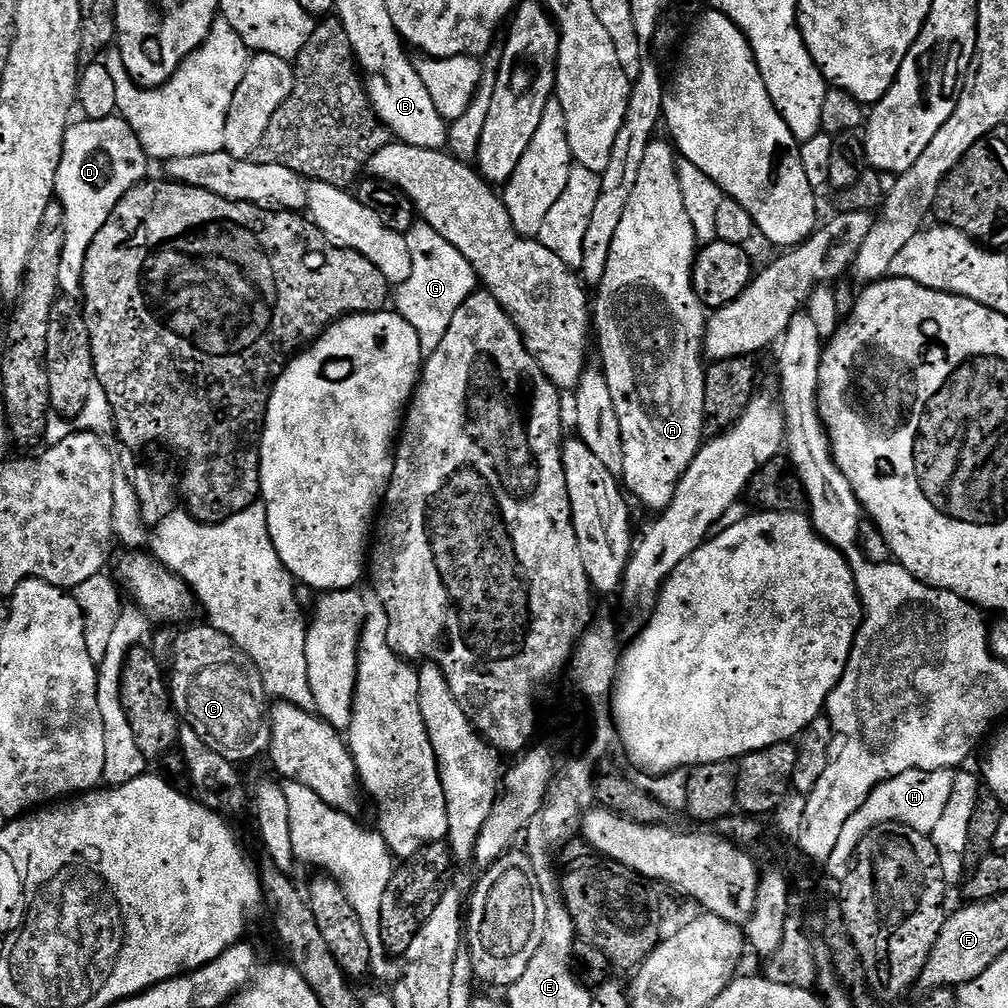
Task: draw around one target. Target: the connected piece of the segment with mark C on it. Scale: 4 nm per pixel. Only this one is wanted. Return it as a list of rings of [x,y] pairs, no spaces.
[[[188,630],[175,637],[170,653],[170,661],[172,660],[172,672],[170,668],[170,691],[172,694],[172,702],[176,705],[176,715],[180,717],[181,721],[187,727],[194,730],[194,734],[198,734],[198,738],[202,738],[202,742],[206,742],[206,746],[210,746],[210,750],[218,750],[218,754],[222,754],[222,758],[232,761],[233,764],[240,766],[243,765],[243,760],[252,760],[255,756],[264,756],[270,746],[270,738],[272,737],[271,731],[266,730],[266,704],[264,708],[264,700],[266,701],[266,693],[264,690],[264,683],[258,674],[258,670],[254,666],[254,662],[250,657],[241,649],[233,644],[230,638],[226,638],[226,634],[221,632],[213,632],[205,630],[205,632],[195,633]]]

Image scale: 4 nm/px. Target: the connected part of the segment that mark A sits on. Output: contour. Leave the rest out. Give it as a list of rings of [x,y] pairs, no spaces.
[[[660,139],[646,146],[642,174],[638,174],[622,223],[614,233],[606,274],[602,274],[602,282],[595,289],[596,296],[594,292],[594,336],[600,339],[598,364],[610,386],[610,398],[614,398],[618,426],[622,426],[622,484],[656,514],[670,506],[682,474],[686,474],[706,440],[704,327],[709,322],[692,285],[692,263],[698,245],[678,182],[678,156],[667,139]]]

